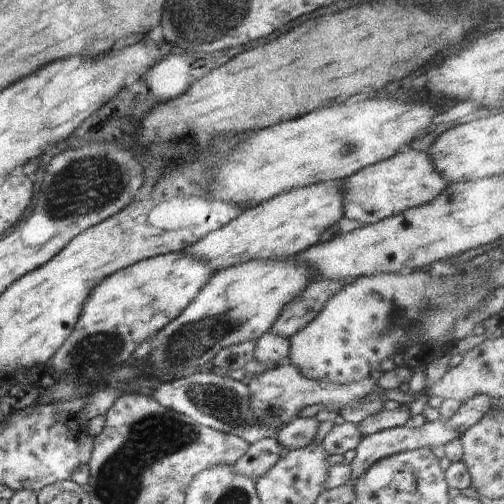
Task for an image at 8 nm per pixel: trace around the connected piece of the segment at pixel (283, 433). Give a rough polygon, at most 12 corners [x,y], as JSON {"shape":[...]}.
{"shape":[[296,417],[275,432],[285,451],[313,442],[316,417]]}

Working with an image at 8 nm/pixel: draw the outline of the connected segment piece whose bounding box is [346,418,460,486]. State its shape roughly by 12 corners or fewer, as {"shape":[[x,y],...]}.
{"shape":[[442,418],[418,428],[362,437],[349,464],[354,486],[372,464],[414,449],[444,446],[460,433]]}

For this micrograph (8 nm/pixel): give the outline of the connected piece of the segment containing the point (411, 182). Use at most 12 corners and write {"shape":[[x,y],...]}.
{"shape":[[398,151],[342,182],[343,216],[371,225],[448,184],[429,153]]}

